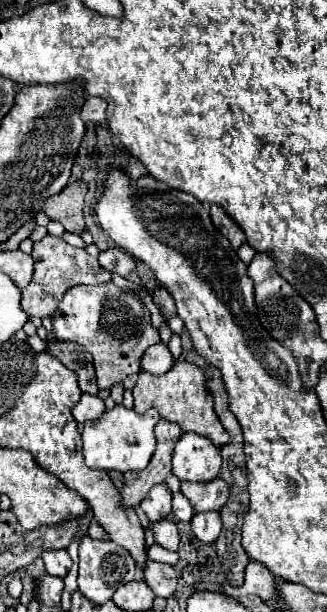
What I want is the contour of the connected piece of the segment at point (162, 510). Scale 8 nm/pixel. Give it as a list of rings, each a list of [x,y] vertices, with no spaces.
[[[154,485],[154,489],[150,489],[146,499],[140,503],[140,507],[148,515],[150,523],[156,523],[170,515],[170,501],[172,501],[172,493],[168,491],[168,487]]]

